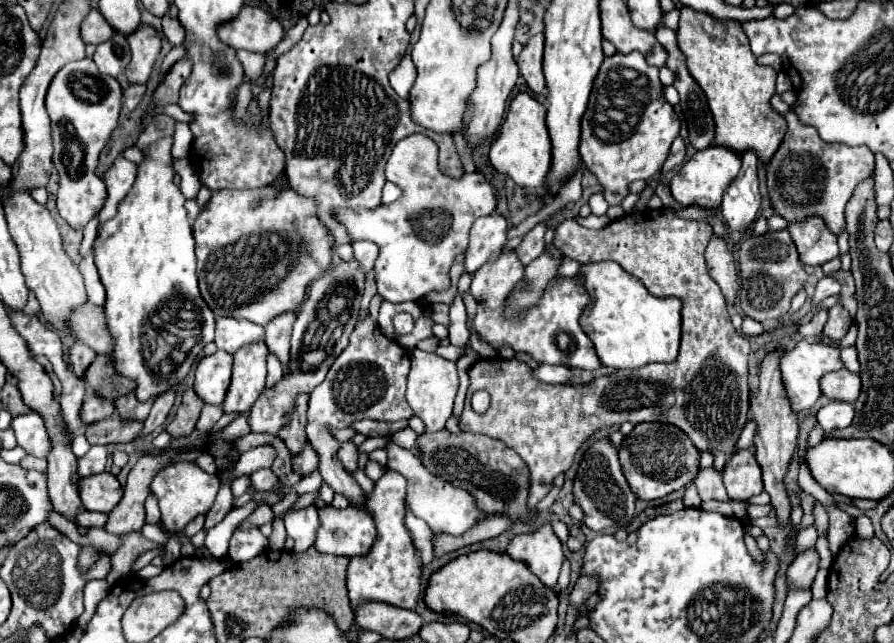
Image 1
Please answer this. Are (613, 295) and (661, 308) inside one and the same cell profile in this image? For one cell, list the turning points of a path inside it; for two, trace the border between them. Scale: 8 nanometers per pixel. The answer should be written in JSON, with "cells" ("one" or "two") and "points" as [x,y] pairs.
{"cells":"one","points":[[637,302]]}

